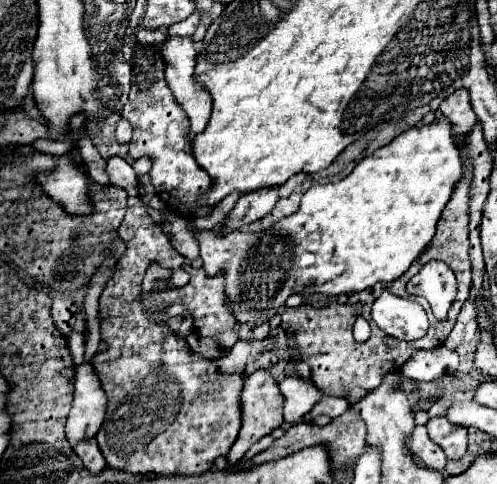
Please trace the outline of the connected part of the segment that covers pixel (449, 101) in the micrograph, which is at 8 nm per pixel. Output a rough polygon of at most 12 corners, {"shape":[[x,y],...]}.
{"shape":[[467,89],[443,99],[439,113],[463,135],[477,121]]}

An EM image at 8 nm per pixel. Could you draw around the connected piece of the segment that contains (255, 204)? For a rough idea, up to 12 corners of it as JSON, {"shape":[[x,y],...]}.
{"shape":[[279,187],[241,195],[221,231],[231,233],[265,217]]}

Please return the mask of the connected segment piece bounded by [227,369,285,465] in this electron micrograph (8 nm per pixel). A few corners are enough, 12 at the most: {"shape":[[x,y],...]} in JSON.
{"shape":[[269,369],[243,377],[241,431],[227,459],[283,423],[283,401]]}

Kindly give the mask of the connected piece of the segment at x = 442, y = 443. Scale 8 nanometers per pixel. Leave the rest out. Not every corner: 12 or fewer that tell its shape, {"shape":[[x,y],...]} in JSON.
{"shape":[[445,415],[427,421],[429,437],[449,459],[467,451],[467,427]]}

